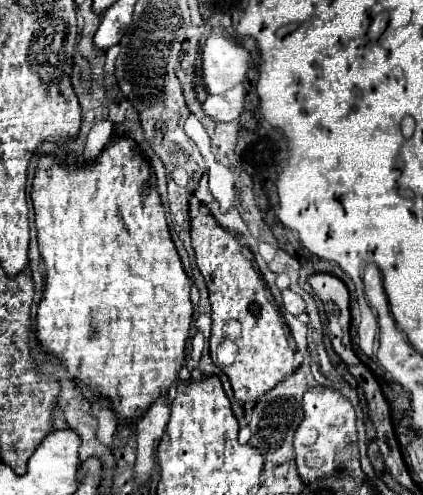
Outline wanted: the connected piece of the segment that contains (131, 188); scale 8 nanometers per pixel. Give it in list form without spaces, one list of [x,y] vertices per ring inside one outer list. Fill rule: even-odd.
[[[113,137],[111,143],[101,151],[99,159],[91,167],[79,165],[75,171],[69,167],[59,165],[51,157],[41,157],[39,159],[39,169],[35,173],[33,181],[33,207],[35,207],[35,227],[37,227],[37,241],[39,241],[39,251],[47,267],[47,281],[45,281],[45,293],[39,303],[37,311],[37,341],[41,351],[55,355],[61,365],[67,369],[67,377],[73,379],[79,387],[87,387],[93,401],[95,399],[105,399],[109,401],[109,407],[115,411],[117,419],[125,425],[133,423],[137,415],[145,413],[159,397],[165,397],[171,389],[171,385],[177,379],[177,373],[185,365],[185,343],[189,339],[189,329],[193,321],[193,303],[191,303],[191,281],[183,271],[181,259],[177,255],[177,249],[171,241],[169,227],[165,221],[165,211],[161,205],[161,199],[157,195],[151,167],[147,159],[141,155],[139,147],[135,141],[129,137]]]

